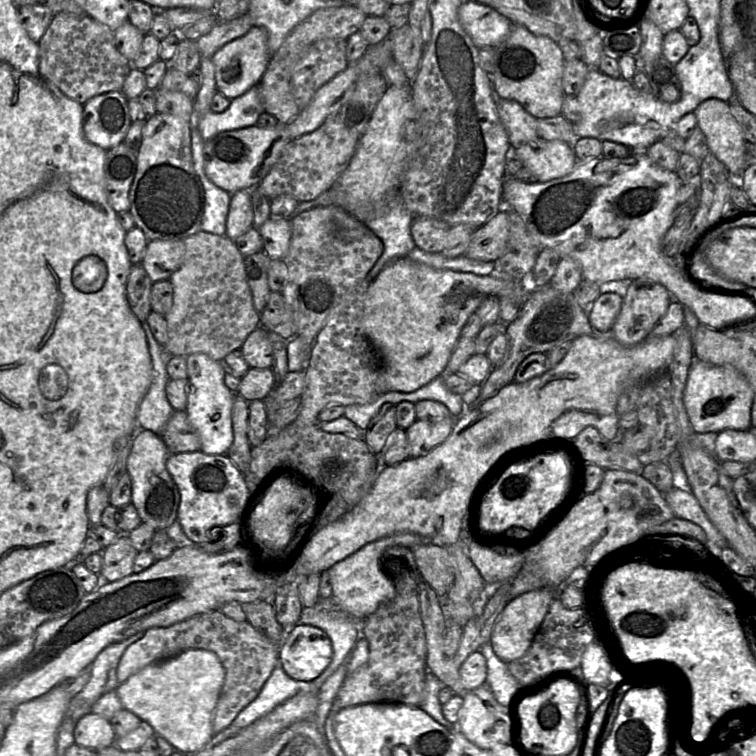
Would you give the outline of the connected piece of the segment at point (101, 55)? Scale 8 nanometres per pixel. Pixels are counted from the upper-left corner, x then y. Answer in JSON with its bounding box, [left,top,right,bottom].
[38,14,132,105]

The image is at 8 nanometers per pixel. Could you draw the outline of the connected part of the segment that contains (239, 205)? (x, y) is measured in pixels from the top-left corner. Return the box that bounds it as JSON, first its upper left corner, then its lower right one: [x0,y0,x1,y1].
[226,190,254,241]

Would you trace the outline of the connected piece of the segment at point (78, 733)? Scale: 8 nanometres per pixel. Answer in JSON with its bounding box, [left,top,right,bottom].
[74,713,116,751]

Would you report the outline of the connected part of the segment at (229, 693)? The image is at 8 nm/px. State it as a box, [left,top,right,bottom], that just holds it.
[117,610,280,734]

